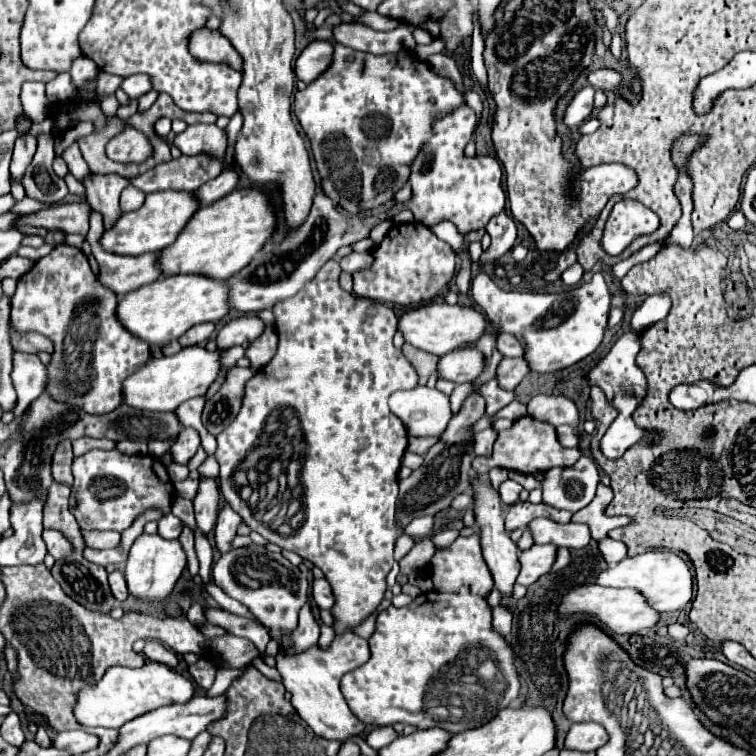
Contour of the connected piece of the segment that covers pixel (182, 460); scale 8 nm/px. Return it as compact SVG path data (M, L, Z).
M185 428L185 430L179 434L177 442L171 446L171 458L173 458L173 462L187 466L189 460L195 456L199 444L201 444L201 440L199 440L197 430Z

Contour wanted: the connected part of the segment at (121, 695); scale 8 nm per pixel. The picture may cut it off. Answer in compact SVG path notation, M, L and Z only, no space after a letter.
M147 662L145 666L135 670L123 668L123 666L111 666L97 684L83 686L83 690L79 690L75 706L73 706L73 714L81 726L119 728L125 722L149 710L155 710L159 706L187 702L189 698L193 698L193 694L195 694L193 682L165 664Z

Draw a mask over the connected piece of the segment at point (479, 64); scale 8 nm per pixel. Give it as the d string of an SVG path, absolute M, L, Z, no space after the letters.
M475 12L475 30L473 30L473 46L471 46L471 70L477 82L485 82L485 64L483 64L483 34L479 24L479 14Z

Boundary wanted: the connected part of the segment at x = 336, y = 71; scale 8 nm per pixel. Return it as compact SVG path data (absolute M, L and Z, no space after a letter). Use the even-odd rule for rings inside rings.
M335 44L331 66L315 82L307 84L307 88L297 90L293 100L293 112L311 142L313 158L321 174L321 188L349 212L371 210L391 200L393 194L409 182L411 162L431 136L431 122L435 122L439 114L451 114L455 106L463 106L463 96L455 90L455 82L431 72L431 66L419 60L415 52L401 50L399 54L375 56L353 52L343 44ZM431 98L437 102L429 102ZM347 108L359 108L359 124Z

